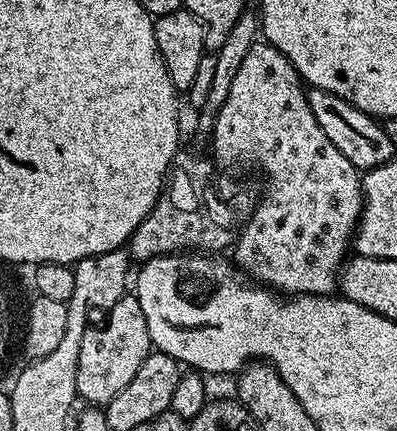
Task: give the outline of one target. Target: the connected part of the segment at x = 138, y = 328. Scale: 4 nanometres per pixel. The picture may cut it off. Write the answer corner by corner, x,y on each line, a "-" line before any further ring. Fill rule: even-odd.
127,294
105,313
99,328
87,327
84,342
80,342
80,366
76,366
78,395
90,406
104,406
132,382
136,370
152,351
148,322
144,322
144,310
140,310
137,295

